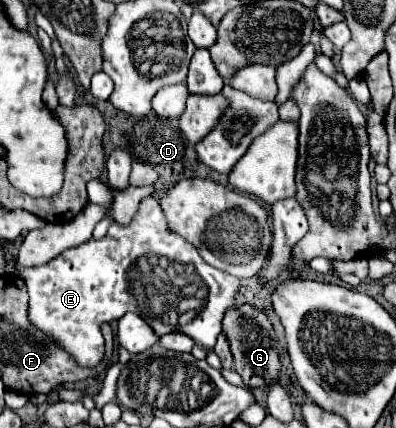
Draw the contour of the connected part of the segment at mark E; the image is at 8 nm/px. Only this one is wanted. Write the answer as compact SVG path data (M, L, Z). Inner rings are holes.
M154 197L142 199L140 211L128 227L112 223L104 239L90 239L78 247L66 249L46 265L22 269L20 277L30 293L30 325L42 331L54 345L70 353L80 367L95 367L103 359L105 348L100 327L104 321L118 321L126 315L126 311L140 315L158 337L168 333L184 333L192 337L196 345L210 351L222 331L222 317L234 303L234 295L238 291L236 277L204 263L194 245L170 231L166 217L162 215L162 207Z

